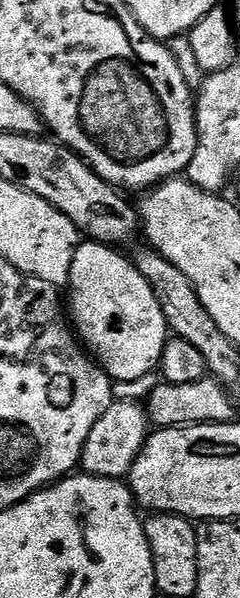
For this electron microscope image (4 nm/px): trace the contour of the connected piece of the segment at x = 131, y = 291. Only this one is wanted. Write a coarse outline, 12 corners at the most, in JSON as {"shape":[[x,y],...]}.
{"shape":[[83,240],[68,317],[115,382],[159,368],[164,311],[129,256]]}

